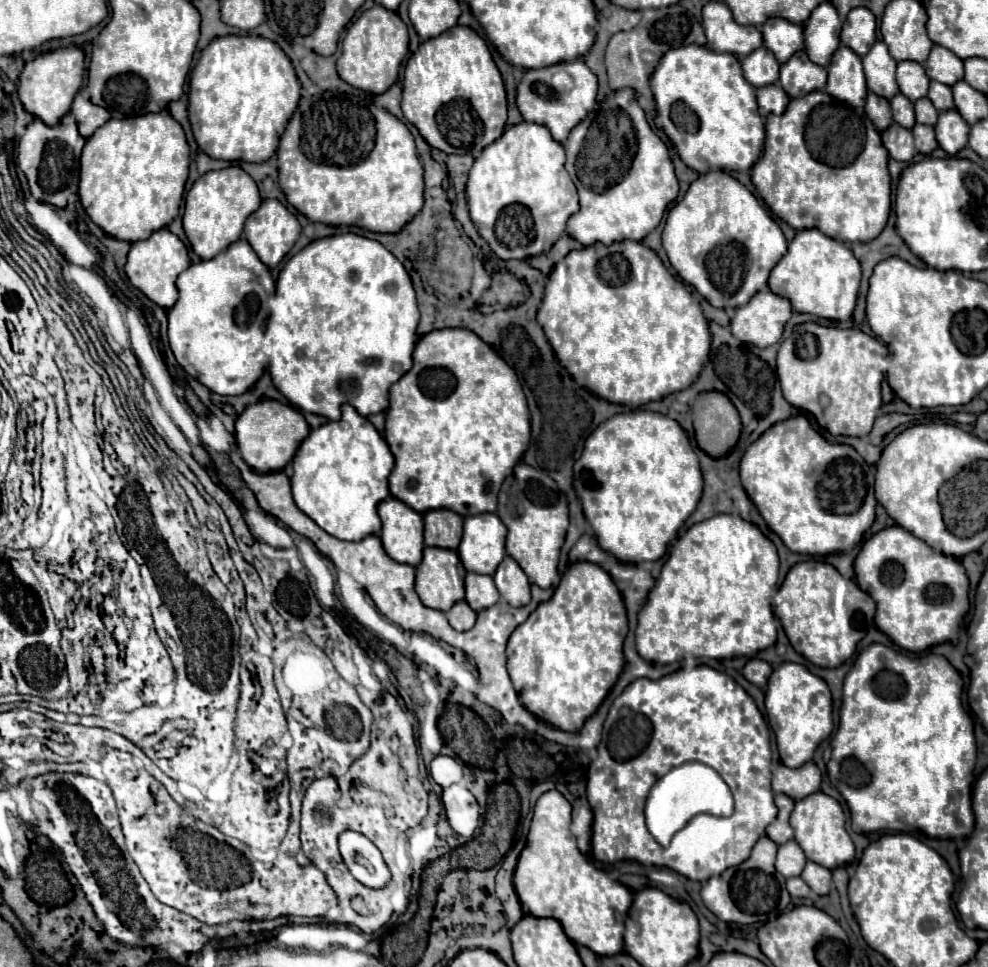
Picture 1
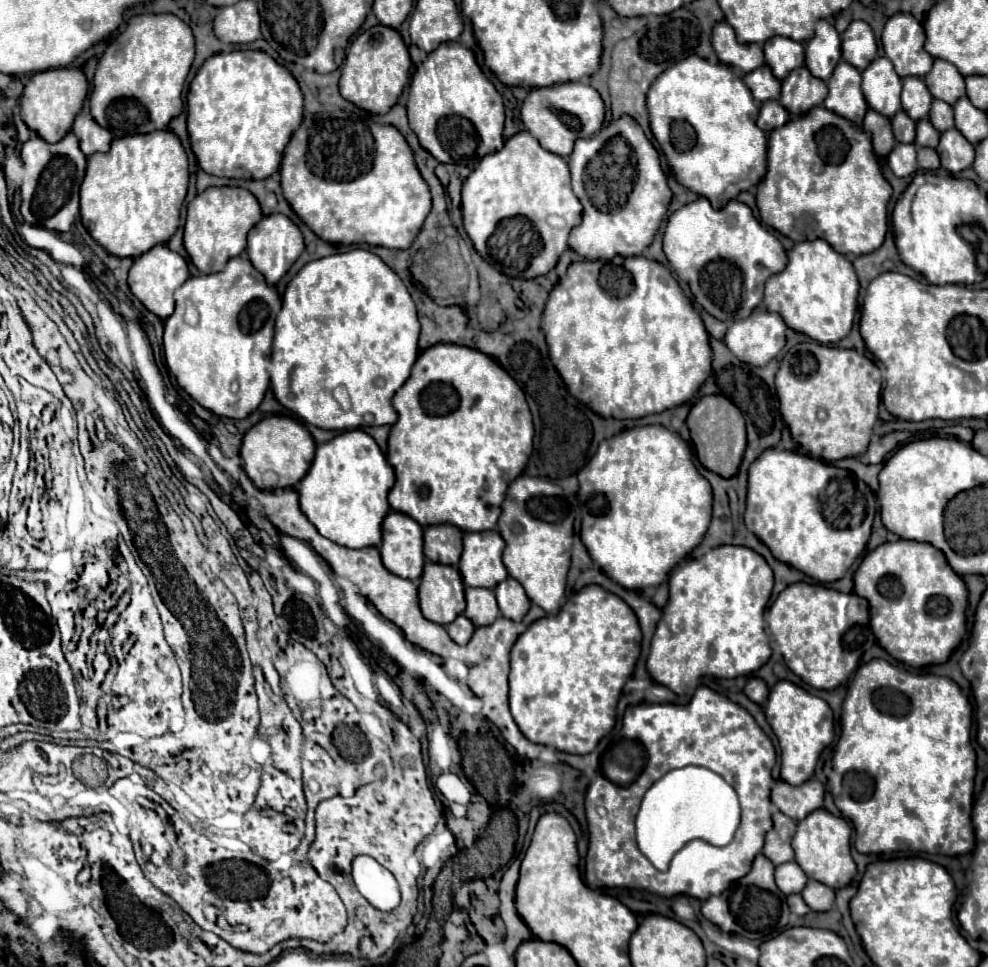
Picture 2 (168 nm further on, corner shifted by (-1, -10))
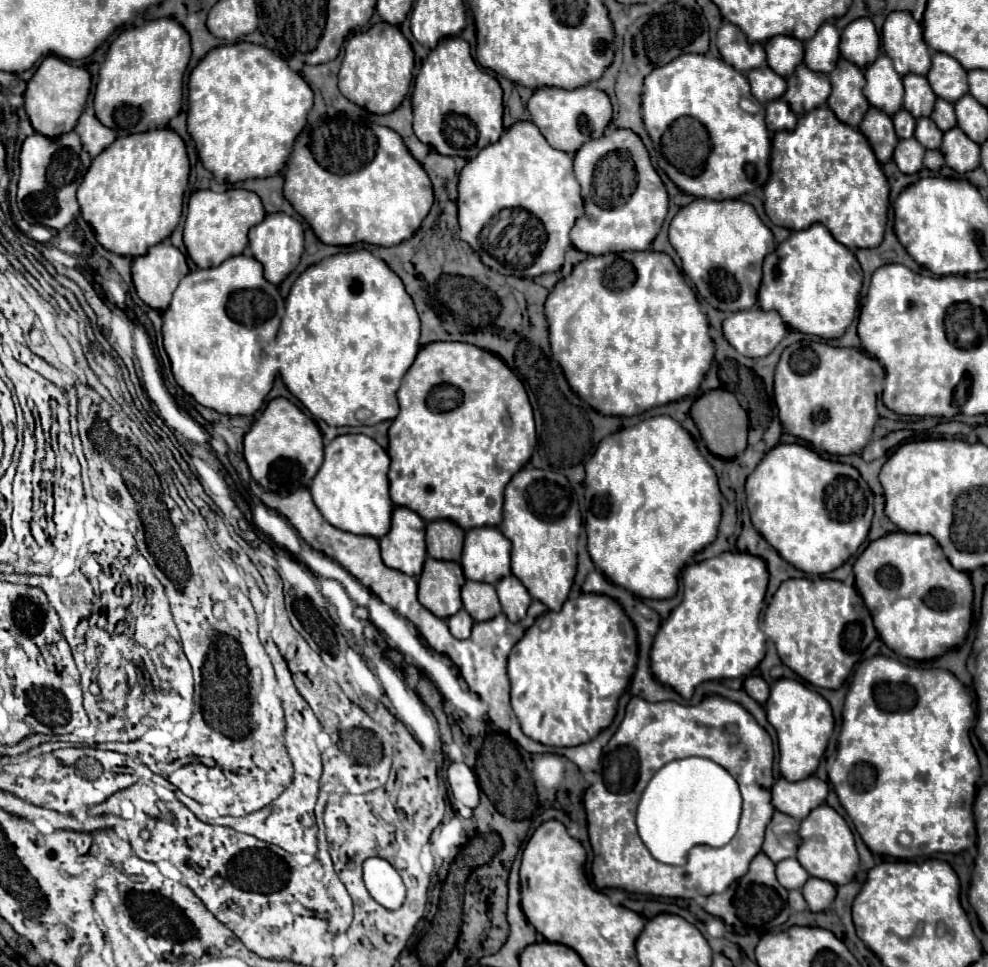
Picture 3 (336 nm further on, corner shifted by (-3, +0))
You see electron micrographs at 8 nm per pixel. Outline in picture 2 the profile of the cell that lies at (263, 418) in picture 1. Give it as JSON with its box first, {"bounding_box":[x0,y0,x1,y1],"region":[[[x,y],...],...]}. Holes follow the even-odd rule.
{"bounding_box":[241,416,315,490],"region":[[[269,416],[255,424],[243,438],[241,458],[245,462],[245,472],[259,490],[271,488],[293,488],[303,480],[315,456],[315,440],[299,420],[289,416]],[[265,472],[273,472],[273,480],[265,480]]]}

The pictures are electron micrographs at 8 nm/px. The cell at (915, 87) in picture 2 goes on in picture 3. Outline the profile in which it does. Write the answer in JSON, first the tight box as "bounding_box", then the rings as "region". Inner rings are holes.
{"bounding_box":[903,74,937,118],"region":[[[907,74],[903,76],[903,86],[905,86],[903,108],[909,110],[915,118],[929,116],[933,112],[933,104],[937,96],[933,94],[927,78],[919,74]]]}

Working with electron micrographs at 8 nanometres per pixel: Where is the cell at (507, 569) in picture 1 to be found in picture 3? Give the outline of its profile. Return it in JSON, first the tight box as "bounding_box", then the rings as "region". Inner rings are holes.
{"bounding_box":[495,574,531,622],"region":[[[509,574],[509,576],[501,578],[495,588],[497,588],[501,608],[507,614],[507,618],[511,622],[519,622],[521,618],[525,618],[527,608],[531,604],[531,596],[529,596],[527,588],[521,584],[521,580],[515,578],[513,574]]]}

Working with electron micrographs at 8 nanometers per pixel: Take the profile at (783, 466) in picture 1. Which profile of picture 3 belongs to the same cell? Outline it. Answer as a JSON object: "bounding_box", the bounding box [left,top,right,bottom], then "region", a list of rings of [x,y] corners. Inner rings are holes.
{"bounding_box":[745,444,873,574],"region":[[[801,444],[771,448],[745,482],[753,526],[793,566],[805,574],[827,574],[845,564],[867,540],[873,492],[859,470],[821,458]]]}

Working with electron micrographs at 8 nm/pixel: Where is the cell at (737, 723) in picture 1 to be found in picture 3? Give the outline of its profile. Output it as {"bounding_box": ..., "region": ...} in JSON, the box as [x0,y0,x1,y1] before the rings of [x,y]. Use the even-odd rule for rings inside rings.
{"bounding_box":[583,694,775,898],"region":[[[707,694],[697,706],[683,706],[683,704],[677,704],[677,702],[655,702],[655,704],[651,704],[651,702],[643,700],[643,698],[631,698],[631,702],[627,704],[627,712],[625,712],[625,718],[623,718],[619,730],[613,734],[613,738],[609,740],[609,744],[607,744],[605,750],[603,750],[603,758],[601,758],[601,764],[603,764],[603,768],[601,768],[601,778],[587,788],[585,798],[583,798],[583,802],[585,802],[585,812],[587,812],[587,822],[589,822],[589,840],[593,854],[595,854],[593,866],[591,866],[595,886],[597,886],[597,888],[621,888],[621,890],[627,890],[627,892],[667,896],[667,898],[697,898],[697,896],[709,896],[709,894],[719,894],[721,890],[727,890],[737,878],[741,878],[741,874],[745,874],[745,870],[749,868],[749,862],[751,862],[751,860],[755,858],[755,854],[761,850],[765,828],[767,828],[767,824],[769,824],[769,820],[771,820],[771,816],[773,816],[773,812],[775,812],[775,808],[773,808],[773,804],[771,803],[771,791],[775,782],[773,774],[771,774],[773,754],[775,754],[775,752],[773,752],[773,742],[771,742],[771,736],[767,734],[767,730],[765,730],[763,726],[759,726],[759,722],[757,722],[739,702],[733,702],[733,700],[723,698],[723,696],[719,696],[719,694]],[[687,756],[703,756],[703,758],[709,758],[709,760],[717,762],[719,766],[723,766],[723,768],[737,780],[737,784],[739,784],[739,788],[741,788],[741,794],[743,794],[743,814],[741,814],[739,830],[737,830],[735,838],[733,838],[729,844],[725,844],[723,848],[713,848],[713,846],[705,846],[705,844],[693,846],[693,848],[689,850],[687,862],[685,862],[683,866],[669,866],[669,864],[657,862],[657,860],[651,856],[651,852],[645,848],[645,844],[641,842],[641,838],[639,838],[639,834],[637,834],[637,826],[635,826],[635,810],[637,810],[639,798],[641,798],[641,794],[643,794],[643,790],[645,790],[645,786],[647,786],[647,782],[653,778],[653,774],[655,774],[659,768],[663,768],[667,762],[677,760],[677,758],[687,758]]]}

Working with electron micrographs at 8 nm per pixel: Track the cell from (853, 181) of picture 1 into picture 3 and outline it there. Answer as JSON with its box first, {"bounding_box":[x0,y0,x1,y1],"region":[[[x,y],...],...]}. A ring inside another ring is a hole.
{"bounding_box":[763,106,889,250],"region":[[[827,106],[801,116],[795,130],[775,134],[771,176],[763,190],[765,212],[777,226],[805,230],[819,222],[829,228],[837,242],[851,250],[875,248],[883,240],[889,182],[861,130],[837,120]]]}

